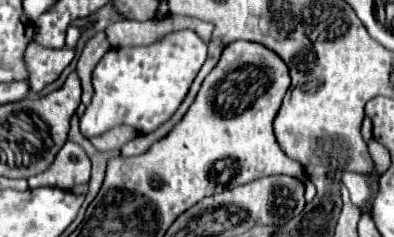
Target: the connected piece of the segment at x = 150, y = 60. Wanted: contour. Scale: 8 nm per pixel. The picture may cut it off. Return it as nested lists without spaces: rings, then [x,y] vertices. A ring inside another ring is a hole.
[[[194,30],[166,34],[150,46],[114,48],[106,52],[92,74],[94,98],[80,116],[80,132],[92,138],[122,124],[136,128],[140,134],[154,132],[174,116],[204,60],[206,44]]]

